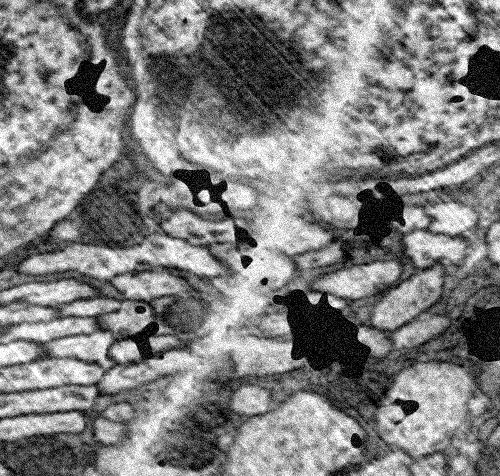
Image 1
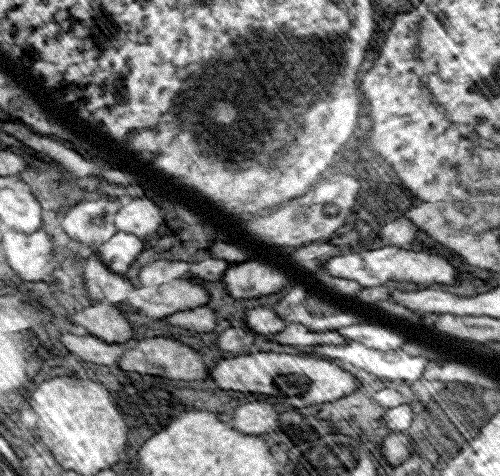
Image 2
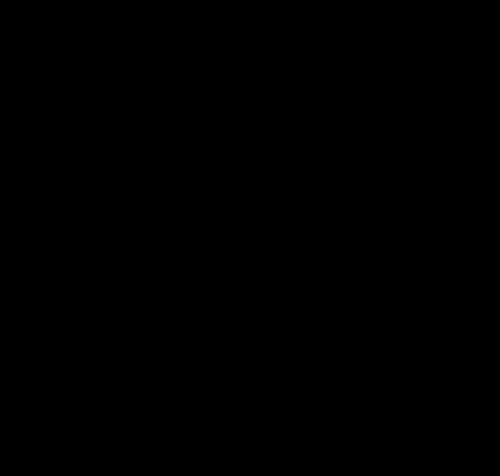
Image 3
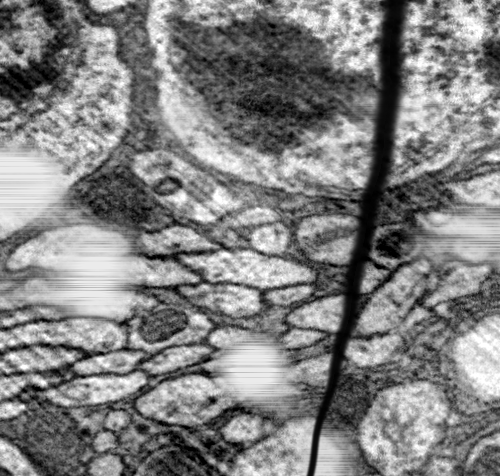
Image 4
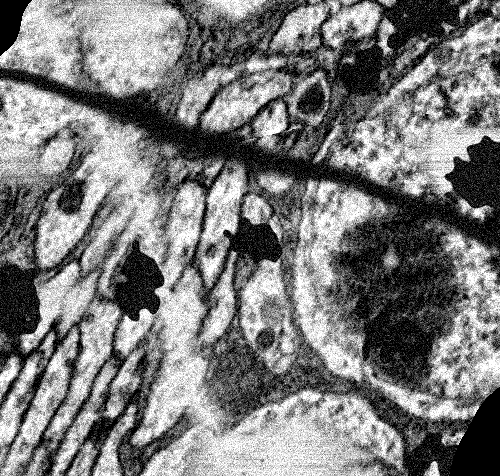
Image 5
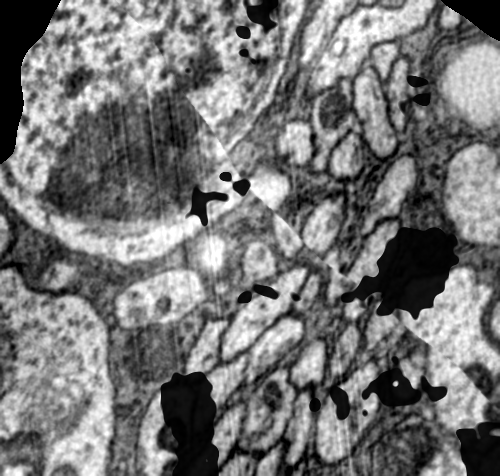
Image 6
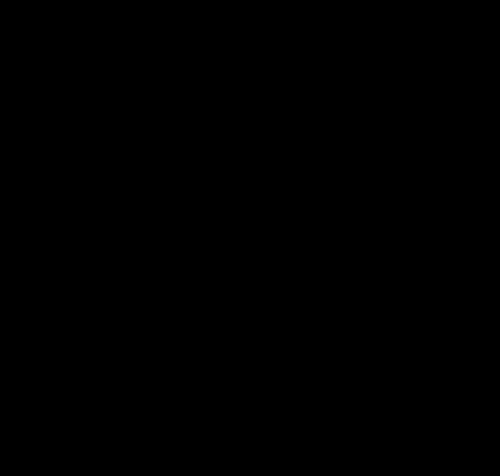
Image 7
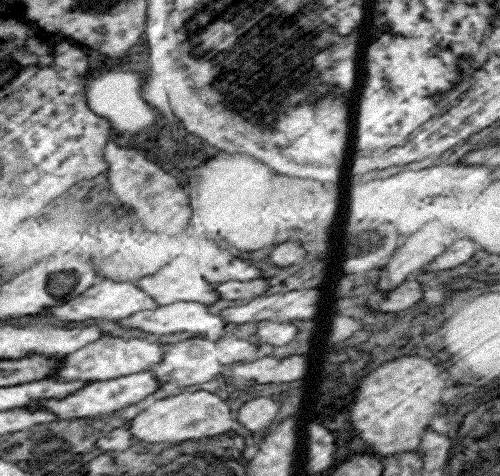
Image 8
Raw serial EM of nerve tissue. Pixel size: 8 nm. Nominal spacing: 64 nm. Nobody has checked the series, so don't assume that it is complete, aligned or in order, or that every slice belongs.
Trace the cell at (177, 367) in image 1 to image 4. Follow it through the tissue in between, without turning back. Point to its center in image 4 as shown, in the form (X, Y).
(89, 390)

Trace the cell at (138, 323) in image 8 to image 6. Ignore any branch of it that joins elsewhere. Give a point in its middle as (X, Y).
(275, 344)

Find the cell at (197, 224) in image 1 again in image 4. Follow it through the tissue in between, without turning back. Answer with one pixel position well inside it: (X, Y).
(170, 242)

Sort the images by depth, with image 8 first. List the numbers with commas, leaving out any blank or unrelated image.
8, 6, 4, 5, 2, 1

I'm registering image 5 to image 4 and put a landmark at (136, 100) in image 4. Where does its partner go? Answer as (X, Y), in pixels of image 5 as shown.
(336, 394)

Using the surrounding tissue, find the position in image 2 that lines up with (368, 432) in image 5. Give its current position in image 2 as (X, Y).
(402, 63)

